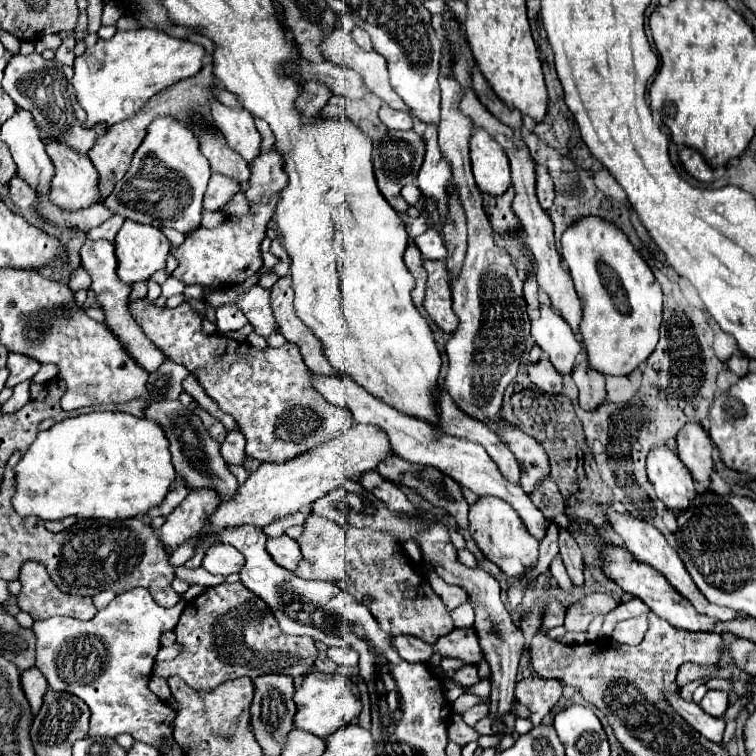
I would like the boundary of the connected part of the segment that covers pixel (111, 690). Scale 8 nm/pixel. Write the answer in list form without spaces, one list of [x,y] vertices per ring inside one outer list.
[[[142,587],[116,595],[116,599],[102,611],[96,613],[90,621],[78,621],[72,617],[50,617],[34,623],[36,633],[36,667],[46,677],[48,685],[54,691],[68,691],[86,701],[92,711],[90,717],[90,737],[114,737],[118,733],[130,733],[136,741],[158,747],[160,739],[172,739],[174,731],[174,711],[166,707],[150,689],[148,683],[142,683],[144,677],[152,675],[154,657],[160,647],[160,635],[172,631],[178,625],[178,617],[186,601],[178,601],[169,609],[160,607],[152,595]]]

